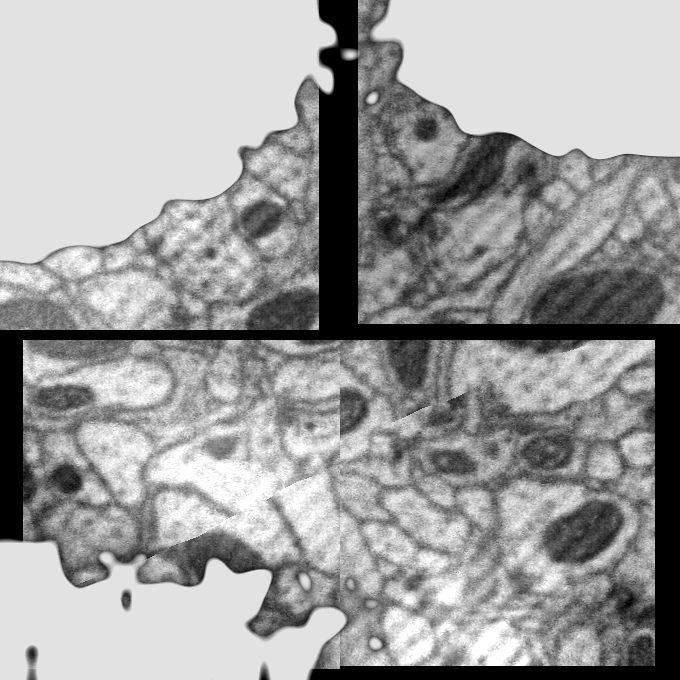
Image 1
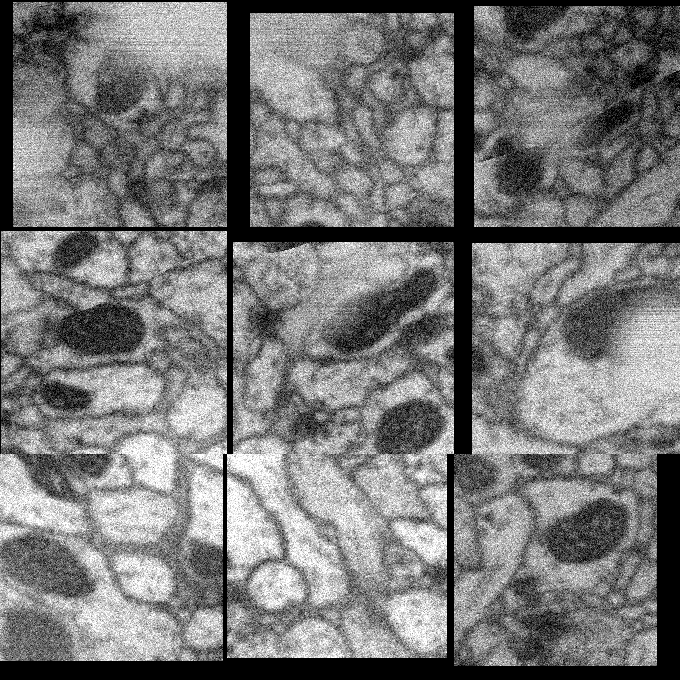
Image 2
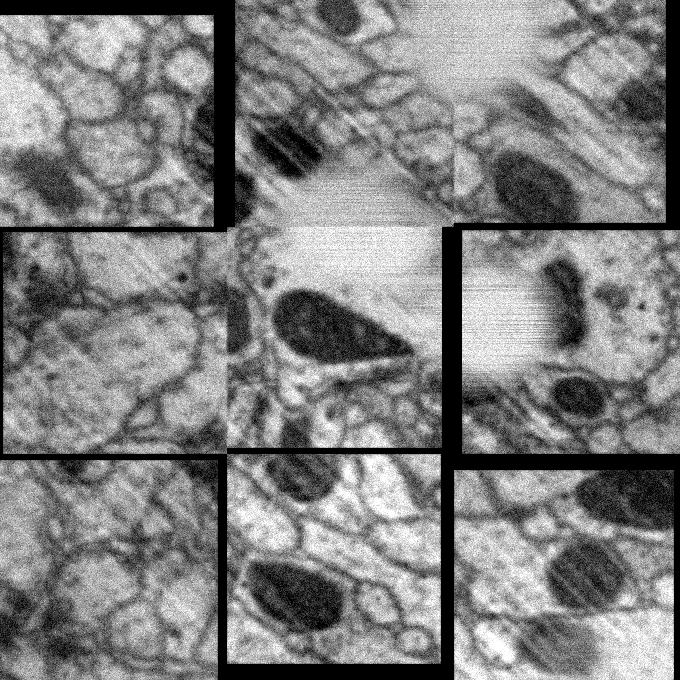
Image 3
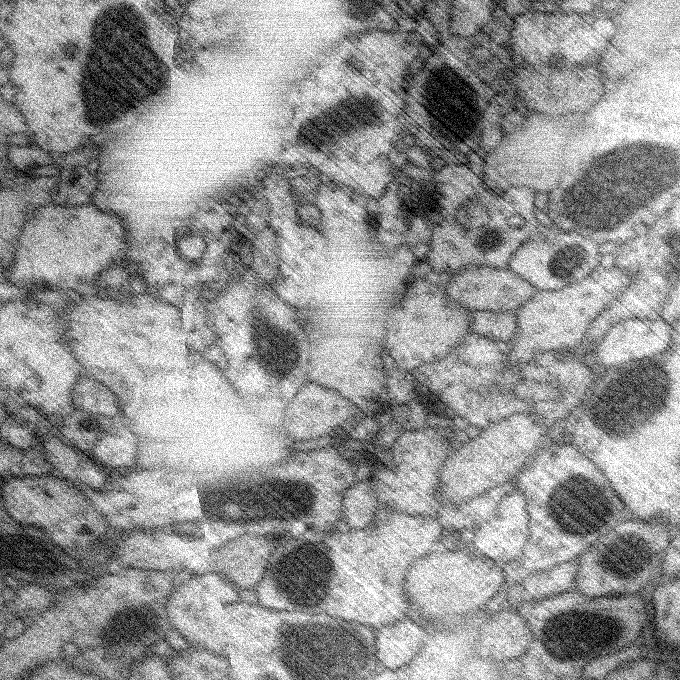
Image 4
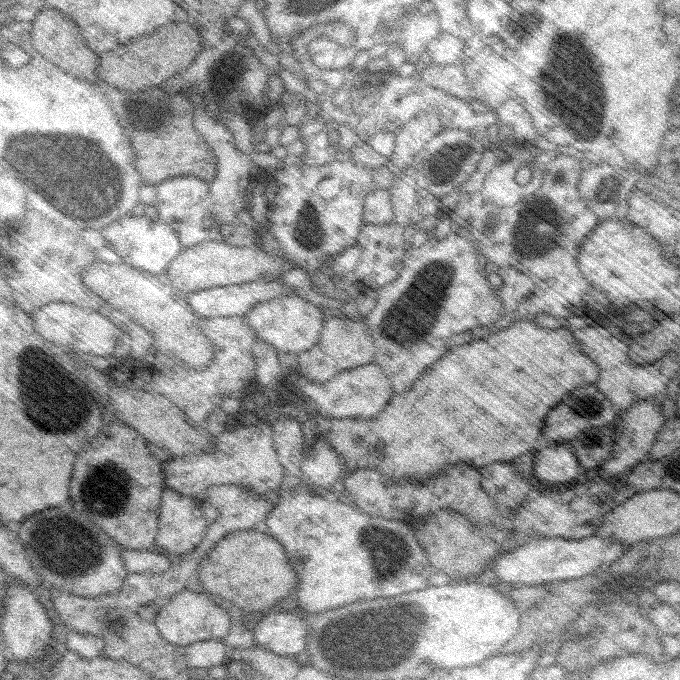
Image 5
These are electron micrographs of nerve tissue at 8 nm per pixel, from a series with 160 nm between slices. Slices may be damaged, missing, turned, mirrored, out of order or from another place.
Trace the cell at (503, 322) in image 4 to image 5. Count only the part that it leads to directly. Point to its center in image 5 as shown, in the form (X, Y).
(229, 301)

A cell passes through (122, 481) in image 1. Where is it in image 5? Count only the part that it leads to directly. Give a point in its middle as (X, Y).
(181, 527)

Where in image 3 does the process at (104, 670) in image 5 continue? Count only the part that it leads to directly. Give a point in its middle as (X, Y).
(239, 640)

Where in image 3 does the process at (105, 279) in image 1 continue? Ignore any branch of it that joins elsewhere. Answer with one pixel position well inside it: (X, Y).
(6, 531)

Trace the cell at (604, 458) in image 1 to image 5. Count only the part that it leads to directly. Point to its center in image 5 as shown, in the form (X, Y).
(553, 464)

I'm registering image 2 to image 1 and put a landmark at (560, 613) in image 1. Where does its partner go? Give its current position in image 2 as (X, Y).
(562, 613)

